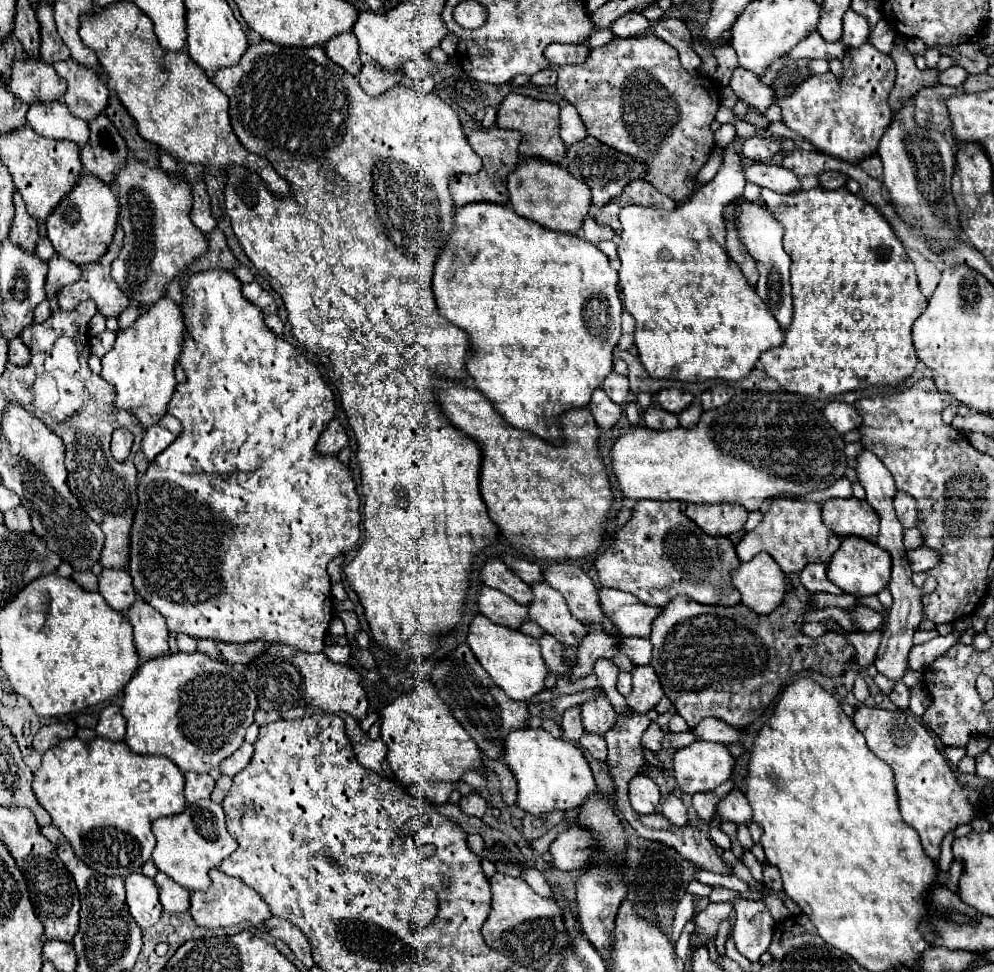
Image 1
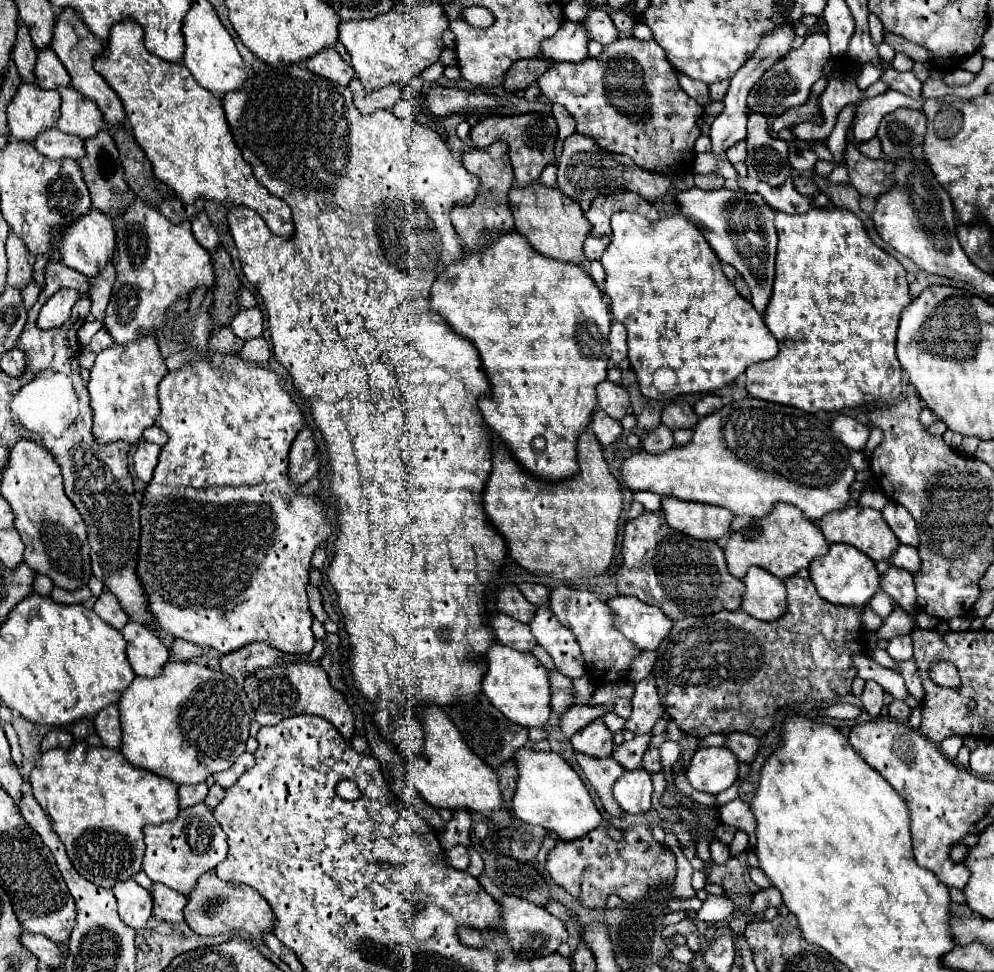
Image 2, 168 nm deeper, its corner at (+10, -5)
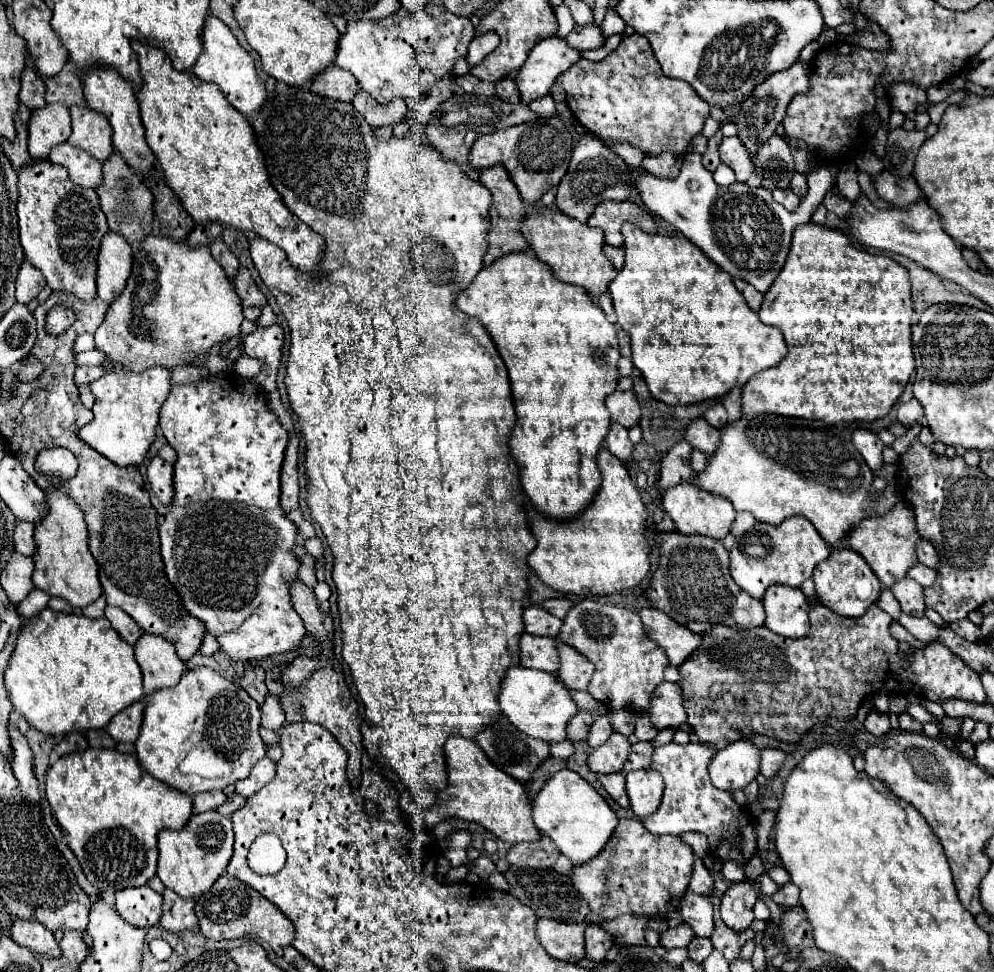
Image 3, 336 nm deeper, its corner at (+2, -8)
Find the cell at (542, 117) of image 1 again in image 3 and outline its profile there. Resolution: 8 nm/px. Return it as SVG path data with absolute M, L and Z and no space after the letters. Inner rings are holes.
M537 118L533 122L509 126L503 130L495 130L493 134L483 134L475 140L473 150L469 154L469 162L473 168L481 170L487 166L503 164L519 188L519 194L525 202L535 204L545 192L555 188L567 172L569 158L573 150L573 132L559 118Z

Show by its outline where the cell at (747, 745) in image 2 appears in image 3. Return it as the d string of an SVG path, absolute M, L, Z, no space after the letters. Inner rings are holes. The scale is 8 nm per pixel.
M763 748L761 750L761 774L765 778L771 778L783 766L783 760L785 760L785 752L777 748Z

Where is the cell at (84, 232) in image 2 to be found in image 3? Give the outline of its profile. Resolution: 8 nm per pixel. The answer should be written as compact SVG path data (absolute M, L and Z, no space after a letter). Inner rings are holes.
M107 232L97 254L97 296L111 304L131 272L131 246L117 232Z

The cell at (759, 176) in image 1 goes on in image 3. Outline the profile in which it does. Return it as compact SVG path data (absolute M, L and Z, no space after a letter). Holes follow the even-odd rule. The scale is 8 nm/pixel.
M787 188L787 190L773 190L773 198L779 202L779 204L783 204L787 210L795 210L795 208L799 208L799 204L801 204L801 198L791 190L791 188Z

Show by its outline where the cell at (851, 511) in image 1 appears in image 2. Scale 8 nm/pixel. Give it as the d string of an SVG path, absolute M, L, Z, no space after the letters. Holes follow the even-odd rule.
M845 507L841 511L833 511L821 519L821 533L829 543L847 543L863 551L873 561L891 561L893 553L897 551L899 539L889 529L887 521L883 519L881 511L869 507Z

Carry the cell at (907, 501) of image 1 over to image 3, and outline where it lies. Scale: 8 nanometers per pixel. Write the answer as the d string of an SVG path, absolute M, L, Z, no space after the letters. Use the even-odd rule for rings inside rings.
M919 540L917 542L917 560L921 564L927 564L927 566L935 566L937 568L939 558L937 558L937 552L935 552L935 548L933 548L933 544L929 540Z

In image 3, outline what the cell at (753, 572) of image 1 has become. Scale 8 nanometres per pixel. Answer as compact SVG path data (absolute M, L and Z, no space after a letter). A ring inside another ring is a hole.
M773 584L767 588L763 606L767 612L765 626L785 638L801 638L807 634L807 600L799 588Z

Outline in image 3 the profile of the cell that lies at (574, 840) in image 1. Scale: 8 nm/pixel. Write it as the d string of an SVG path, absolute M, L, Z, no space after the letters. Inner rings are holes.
M621 818L615 832L611 834L605 848L585 864L575 864L569 878L583 900L589 904L589 910L603 918L617 918L623 914L651 916L651 918L667 918L667 914L675 912L681 896L689 886L689 878L693 872L693 852L691 848L679 840L679 836L659 836L651 834L641 820Z

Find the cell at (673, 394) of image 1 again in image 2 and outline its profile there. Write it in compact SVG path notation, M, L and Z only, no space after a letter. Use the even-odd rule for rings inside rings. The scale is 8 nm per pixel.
M671 403L669 407L663 409L661 421L671 431L677 431L677 429L695 429L699 417L693 413L693 409L687 403Z

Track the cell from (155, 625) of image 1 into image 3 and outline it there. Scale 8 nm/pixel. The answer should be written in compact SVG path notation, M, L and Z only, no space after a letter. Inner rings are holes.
M143 634L137 640L135 658L143 672L145 696L159 688L177 684L185 672L185 662L175 654L175 648L155 634Z

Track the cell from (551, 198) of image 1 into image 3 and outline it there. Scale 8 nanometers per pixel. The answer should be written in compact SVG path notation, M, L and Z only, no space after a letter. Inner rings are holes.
M557 206L549 208L533 208L531 216L525 216L521 220L521 234L527 238L529 248L533 254L549 264L563 282L571 282L577 286L583 286L585 290L591 292L591 296L599 296L601 292L607 290L609 280L617 274L613 264L605 258L603 254L603 232L599 228L591 228L587 224L581 224L579 220L565 216Z

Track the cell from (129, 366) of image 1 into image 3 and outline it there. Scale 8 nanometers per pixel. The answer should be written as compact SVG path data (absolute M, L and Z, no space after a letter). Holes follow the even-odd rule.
M117 366L113 372L109 370L105 376L91 382L91 392L95 394L91 408L95 420L79 430L79 438L117 466L141 464L155 440L159 412L171 392L171 372L163 366L153 366L137 374L129 372L125 366Z

